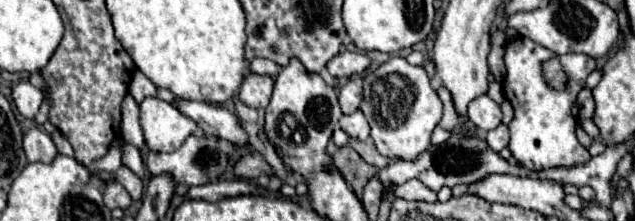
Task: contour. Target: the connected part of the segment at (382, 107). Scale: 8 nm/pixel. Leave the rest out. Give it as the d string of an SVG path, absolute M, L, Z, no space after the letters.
M389 58L365 76L363 96L361 110L371 126L371 138L383 156L391 160L417 160L431 146L431 134L441 122L441 100L421 66L411 66L405 58Z

